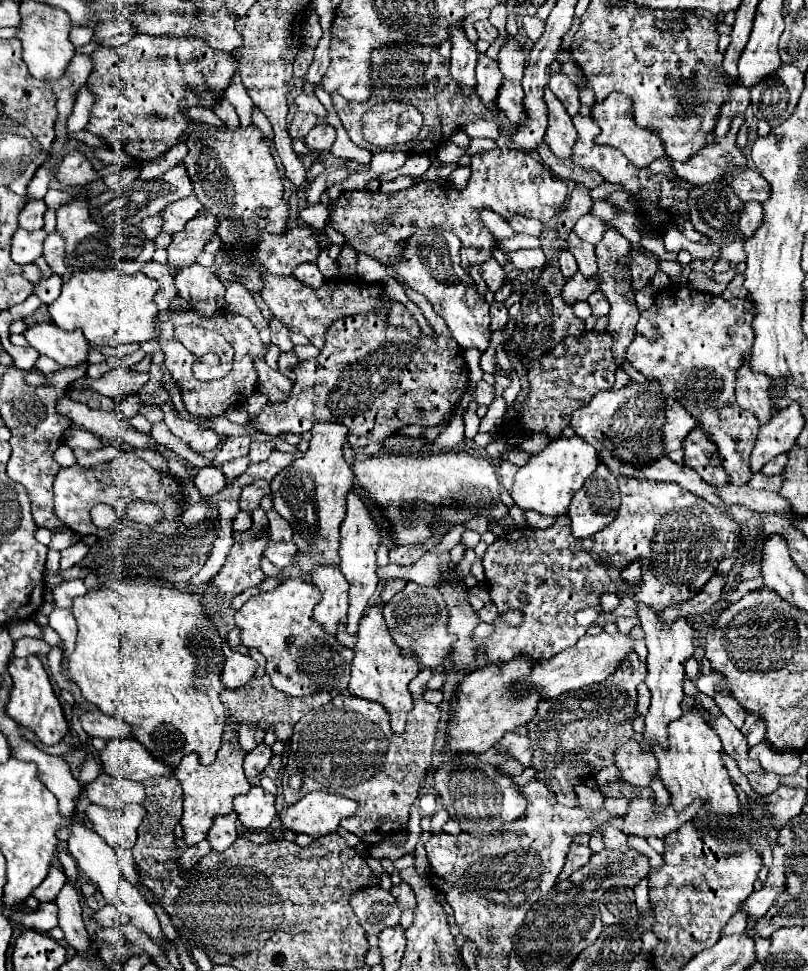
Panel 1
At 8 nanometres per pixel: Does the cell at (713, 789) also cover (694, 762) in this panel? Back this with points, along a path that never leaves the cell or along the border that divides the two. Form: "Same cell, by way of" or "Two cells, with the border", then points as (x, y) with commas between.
Same cell, by way of (703, 775)

